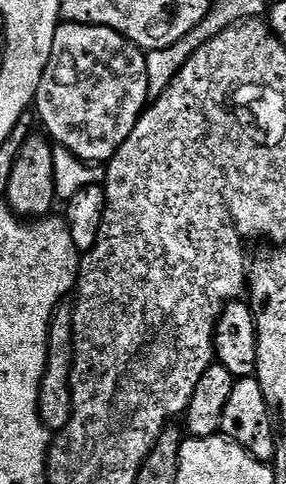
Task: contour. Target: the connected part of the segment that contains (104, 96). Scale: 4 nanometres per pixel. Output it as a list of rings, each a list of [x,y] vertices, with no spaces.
[[[75,22],[59,25],[52,40],[52,56],[44,68],[36,95],[36,110],[45,133],[57,145],[71,150],[81,162],[105,164],[128,140],[132,128],[148,105],[146,93],[150,90],[150,74],[146,71],[147,55],[114,30],[103,26],[85,26]]]

